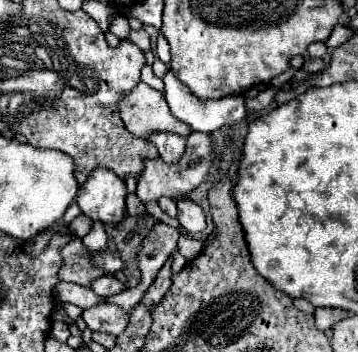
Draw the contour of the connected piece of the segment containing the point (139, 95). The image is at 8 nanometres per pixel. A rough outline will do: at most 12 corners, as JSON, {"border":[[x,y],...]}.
{"border":[[142,81],[120,101],[126,129],[190,135],[164,95]]}

